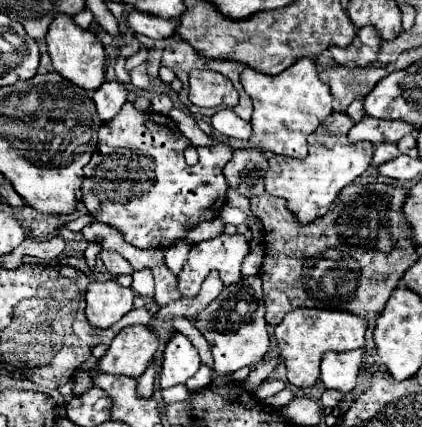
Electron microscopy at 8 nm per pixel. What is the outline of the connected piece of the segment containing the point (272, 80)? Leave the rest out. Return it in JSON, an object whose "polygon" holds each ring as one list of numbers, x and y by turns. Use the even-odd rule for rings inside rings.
{"polygon":[[300,59,280,75,262,75,250,67,240,73,240,81,252,99,252,135,248,143,256,149,302,159,308,153,308,135,314,133,322,119,332,113,332,93,318,79,318,69,312,59]]}

